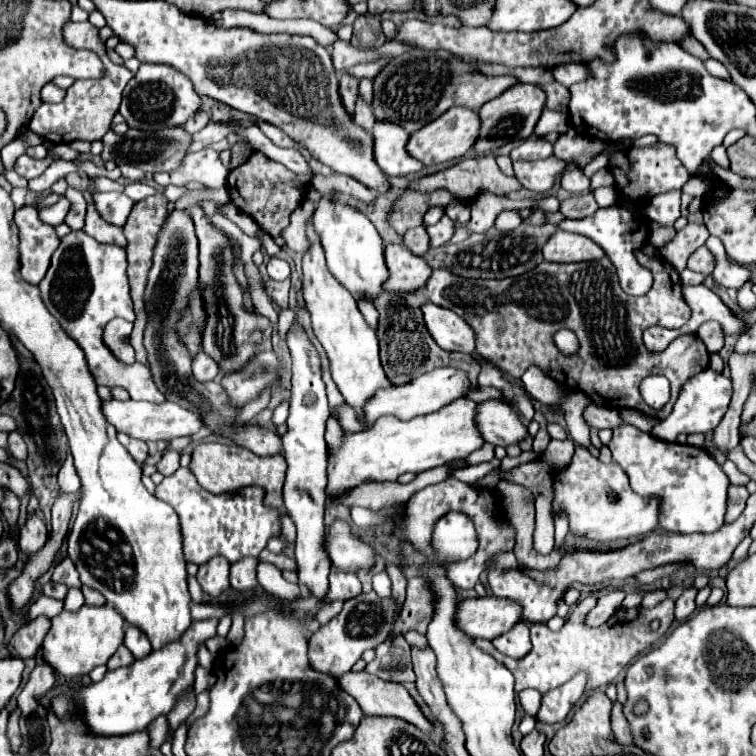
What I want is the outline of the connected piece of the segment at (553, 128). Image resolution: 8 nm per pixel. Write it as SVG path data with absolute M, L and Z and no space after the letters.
M548 108L542 112L538 124L536 124L536 130L534 134L536 136L544 136L548 132L566 132L568 130L568 120L562 116L562 114L556 114L556 112L548 112Z

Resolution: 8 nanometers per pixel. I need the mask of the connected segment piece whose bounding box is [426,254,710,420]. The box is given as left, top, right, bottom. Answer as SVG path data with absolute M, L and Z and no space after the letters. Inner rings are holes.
M642 254L642 266L646 266L654 278L652 288L644 296L628 296L620 288L614 264L608 258L602 258L596 262L576 262L576 264L542 262L532 272L526 272L514 278L502 278L502 280L480 280L480 278L474 280L474 278L456 276L448 270L434 270L426 282L426 294L430 302L442 308L448 308L456 312L460 318L464 318L476 332L476 354L492 364L498 364L498 368L508 372L510 376L520 378L526 372L526 368L538 366L558 384L566 384L572 390L580 390L588 394L592 402L596 404L604 404L608 408L634 408L634 410L654 414L656 418L664 420L672 412L672 406L678 398L682 384L694 374L708 368L710 354L704 342L695 334L678 336L664 352L646 350L642 342L644 328L654 326L654 324L682 326L690 316L690 308L684 304L684 298L680 292L680 276L672 268L672 264L668 264L662 258L650 258ZM560 328L570 328L578 336L580 350L576 354L564 356L552 344L552 332L558 332ZM650 374L666 376L672 386L670 402L660 410L650 410L648 404L644 404L642 396L638 394L640 382Z

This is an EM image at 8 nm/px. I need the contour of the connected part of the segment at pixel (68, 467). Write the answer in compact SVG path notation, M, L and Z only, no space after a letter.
M70 451L67 453L64 466L58 472L58 484L60 484L62 492L76 492L80 488L80 478L76 476L76 468L74 468L73 457Z

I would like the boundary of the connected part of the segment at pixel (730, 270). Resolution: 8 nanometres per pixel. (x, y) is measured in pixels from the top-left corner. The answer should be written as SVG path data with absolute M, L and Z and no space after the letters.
M708 238L708 244L710 252L714 252L716 256L716 268L712 272L712 278L726 286L726 288L734 288L734 290L740 290L746 282L752 280L752 270L742 266L742 264L736 264L736 262L728 262L726 258L726 252L724 252L724 246L718 238Z

